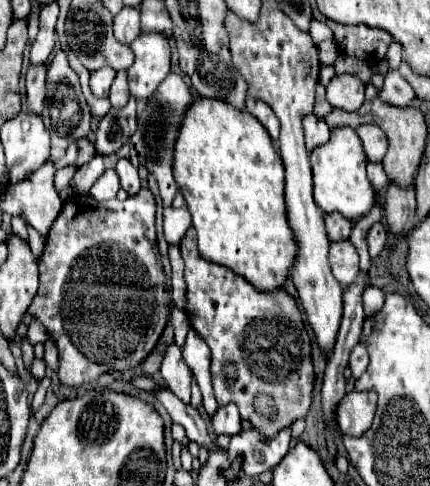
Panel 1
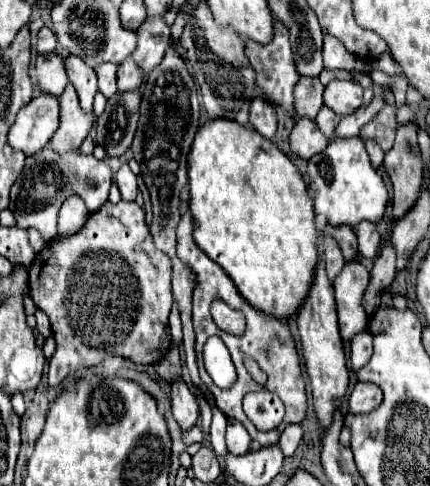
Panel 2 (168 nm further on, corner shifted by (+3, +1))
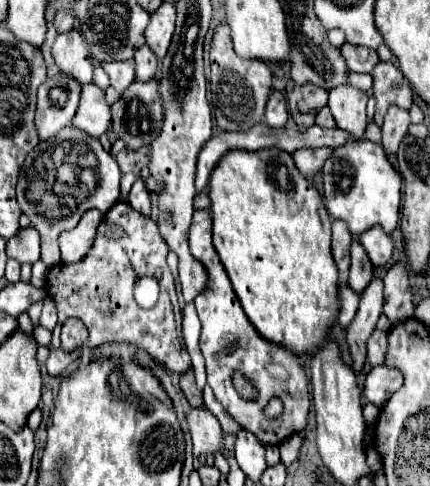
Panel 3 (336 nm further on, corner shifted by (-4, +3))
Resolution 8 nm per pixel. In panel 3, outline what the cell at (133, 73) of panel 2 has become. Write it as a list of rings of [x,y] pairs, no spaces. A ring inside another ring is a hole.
[[[148,45],[136,49],[134,61],[136,61],[136,81],[150,81],[156,75],[158,61],[156,55],[148,49]]]

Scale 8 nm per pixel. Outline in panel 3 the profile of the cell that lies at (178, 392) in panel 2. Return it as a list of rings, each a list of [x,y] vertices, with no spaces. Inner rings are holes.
[[[206,405],[192,407],[186,413],[188,429],[194,443],[194,455],[208,455],[218,453],[222,449],[222,427],[218,419],[208,411]]]

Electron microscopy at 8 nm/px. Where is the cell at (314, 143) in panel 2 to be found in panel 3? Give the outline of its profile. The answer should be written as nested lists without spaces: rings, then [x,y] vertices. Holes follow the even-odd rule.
[[[304,147],[304,149],[298,149],[292,153],[294,161],[296,161],[296,167],[306,173],[306,177],[310,177],[312,173],[320,171],[324,161],[328,159],[328,155],[332,153],[330,147],[320,147],[320,149],[312,149],[312,147]]]

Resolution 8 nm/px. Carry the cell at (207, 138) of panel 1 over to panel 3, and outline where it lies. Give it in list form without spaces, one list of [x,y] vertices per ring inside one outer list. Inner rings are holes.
[[[272,147],[260,151],[226,151],[212,169],[208,197],[216,253],[252,325],[268,341],[284,345],[296,355],[316,351],[338,317],[338,269],[330,253],[330,215],[324,209],[320,193],[298,171],[290,153]]]

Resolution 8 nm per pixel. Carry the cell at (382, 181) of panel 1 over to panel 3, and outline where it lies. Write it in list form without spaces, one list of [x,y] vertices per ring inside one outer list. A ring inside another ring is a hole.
[[[378,63],[372,71],[374,77],[374,97],[376,97],[376,115],[374,121],[382,127],[386,109],[398,105],[406,110],[412,106],[412,89],[404,79],[402,71],[394,63]]]

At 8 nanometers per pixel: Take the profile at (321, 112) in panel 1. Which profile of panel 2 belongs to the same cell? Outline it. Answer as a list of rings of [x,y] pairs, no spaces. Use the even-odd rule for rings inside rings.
[[[301,77],[293,89],[293,111],[297,117],[313,119],[323,107],[323,85],[317,77]]]

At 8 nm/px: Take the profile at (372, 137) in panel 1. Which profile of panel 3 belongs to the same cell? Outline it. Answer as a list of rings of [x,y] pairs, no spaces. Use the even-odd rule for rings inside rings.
[[[392,105],[384,117],[384,125],[382,125],[382,147],[386,149],[386,153],[396,153],[398,145],[402,141],[402,137],[408,133],[408,125],[410,125],[410,115],[406,109]]]

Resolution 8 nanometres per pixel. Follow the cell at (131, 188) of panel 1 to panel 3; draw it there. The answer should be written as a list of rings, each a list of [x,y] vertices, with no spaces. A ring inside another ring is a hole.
[[[138,177],[132,185],[132,191],[128,195],[128,203],[138,211],[138,213],[144,213],[144,215],[150,215],[150,195],[144,187],[144,181]]]

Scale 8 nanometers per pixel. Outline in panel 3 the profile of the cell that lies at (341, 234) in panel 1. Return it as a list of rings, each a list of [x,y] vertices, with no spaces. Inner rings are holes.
[[[358,239],[352,241],[352,249],[350,249],[350,277],[348,283],[352,285],[352,289],[358,293],[360,289],[364,289],[364,285],[368,285],[368,281],[372,279],[372,271],[374,265],[368,261],[368,255],[364,253],[364,247],[360,245]]]

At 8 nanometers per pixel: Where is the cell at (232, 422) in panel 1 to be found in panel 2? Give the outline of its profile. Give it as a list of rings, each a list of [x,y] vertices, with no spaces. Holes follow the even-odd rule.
[[[231,421],[227,425],[227,449],[233,455],[245,455],[251,451],[251,437],[247,429],[239,421]]]

